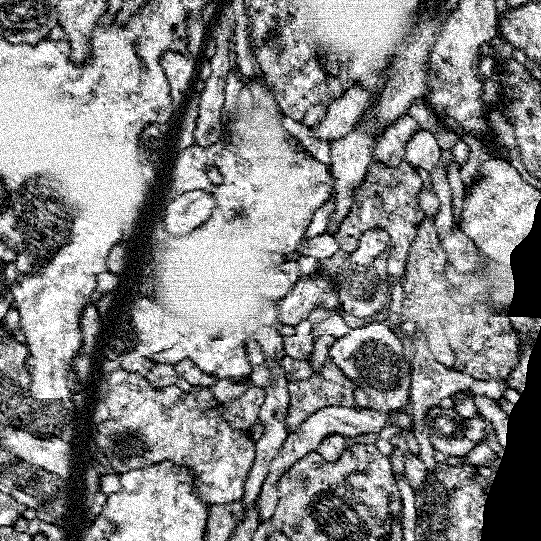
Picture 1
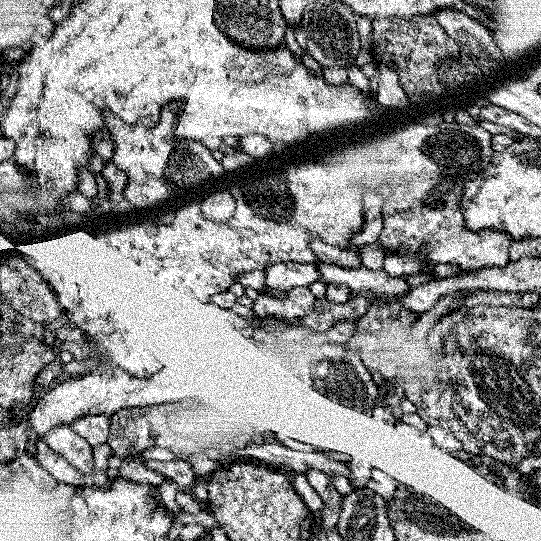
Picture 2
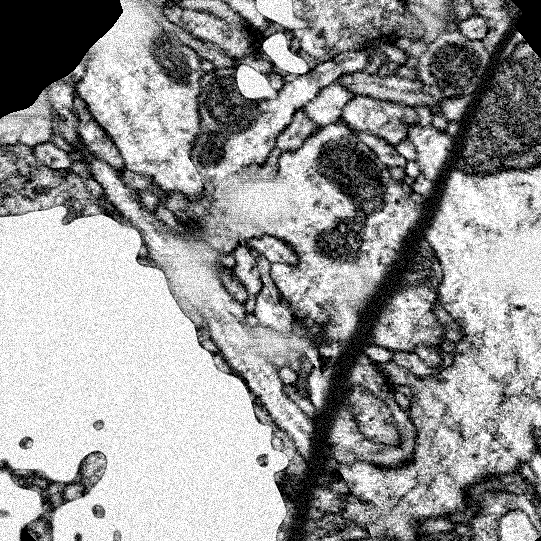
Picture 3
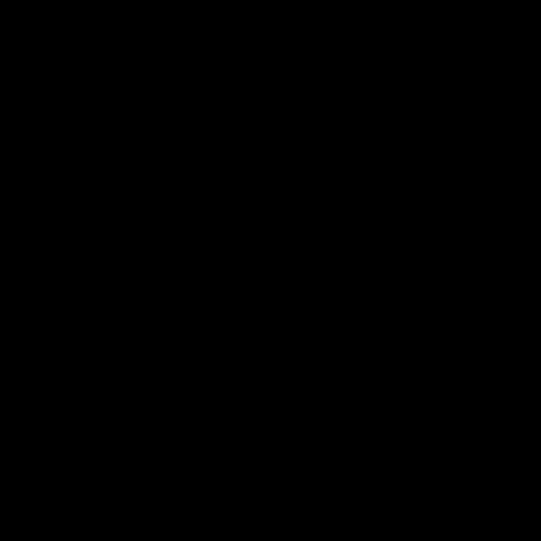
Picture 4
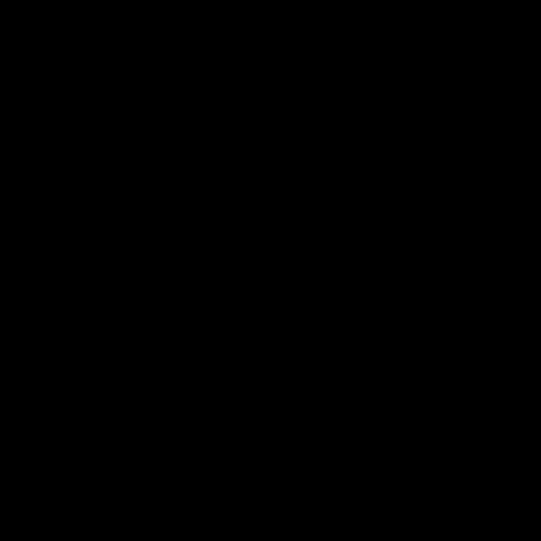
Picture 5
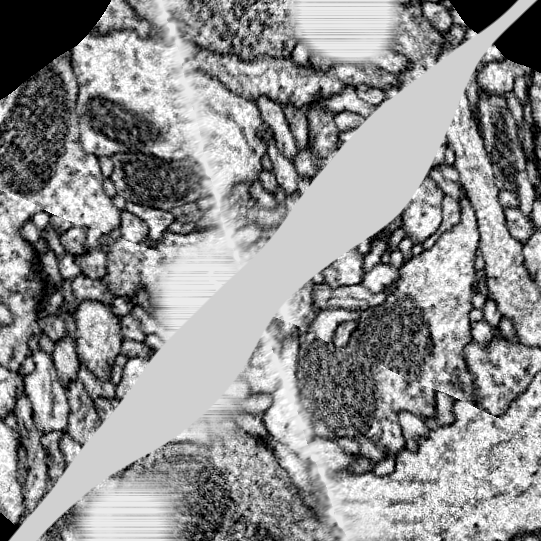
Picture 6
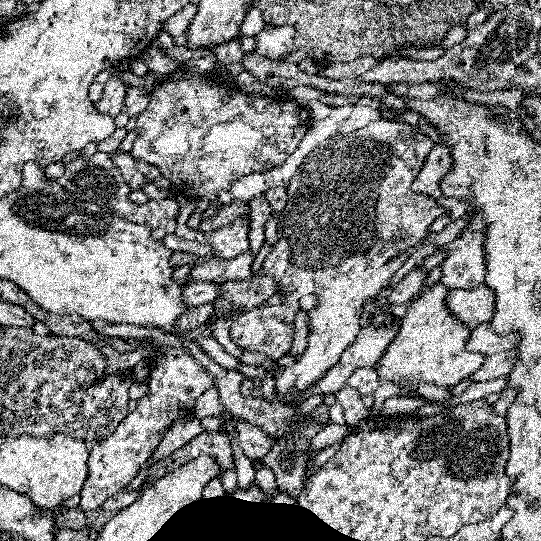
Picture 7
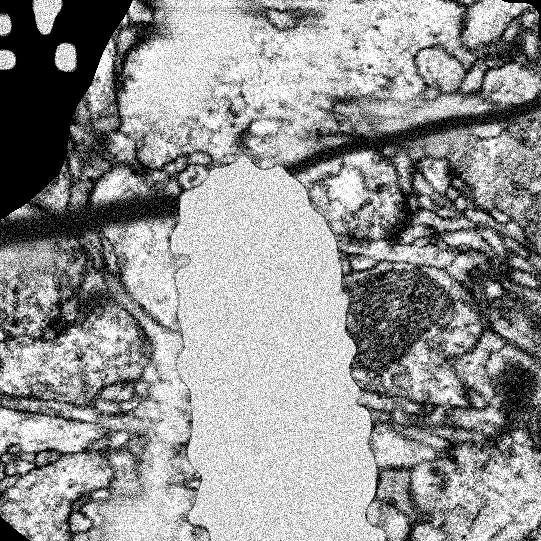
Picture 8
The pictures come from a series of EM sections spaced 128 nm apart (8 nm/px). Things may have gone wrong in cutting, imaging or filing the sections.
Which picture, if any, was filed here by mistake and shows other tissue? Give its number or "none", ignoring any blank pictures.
none

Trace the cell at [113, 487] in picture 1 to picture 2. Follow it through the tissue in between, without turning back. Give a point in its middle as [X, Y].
[499, 141]

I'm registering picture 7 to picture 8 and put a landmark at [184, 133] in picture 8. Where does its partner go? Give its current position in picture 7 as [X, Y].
[36, 158]

